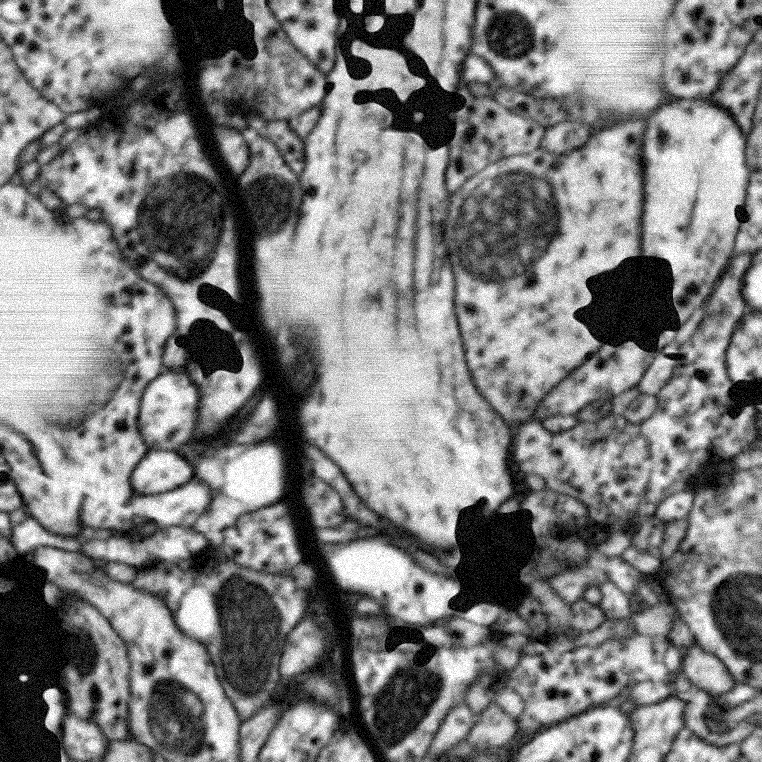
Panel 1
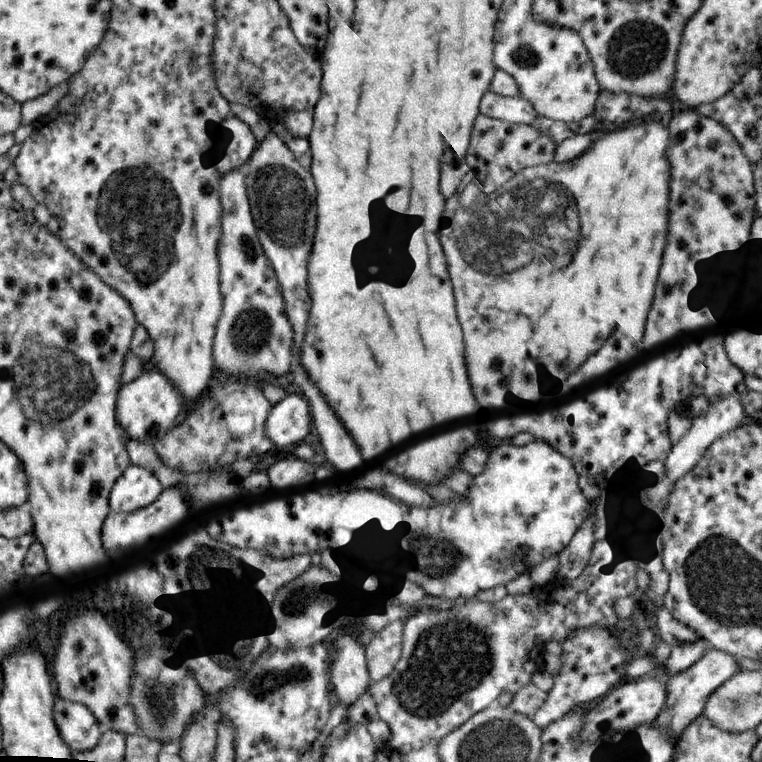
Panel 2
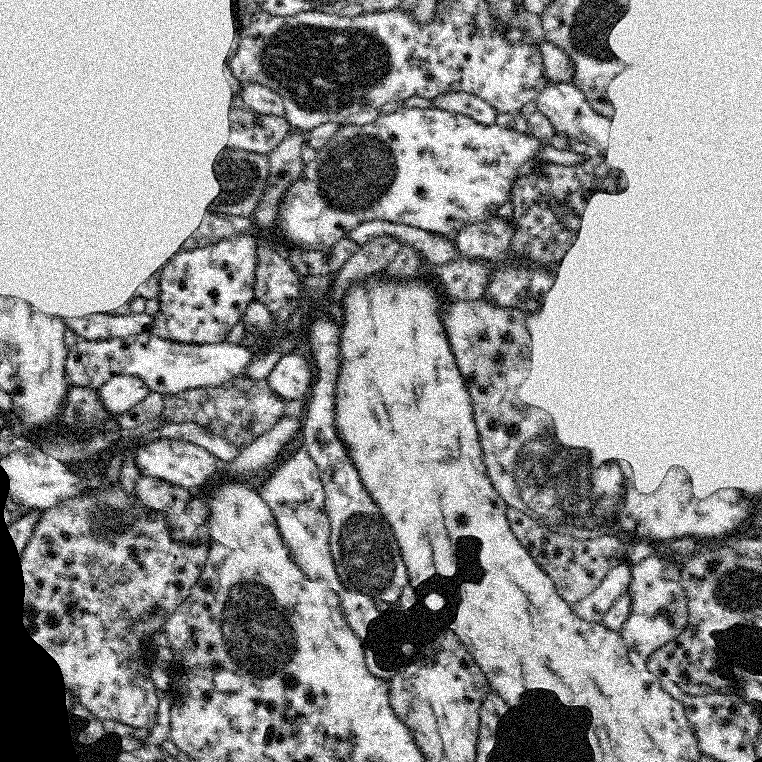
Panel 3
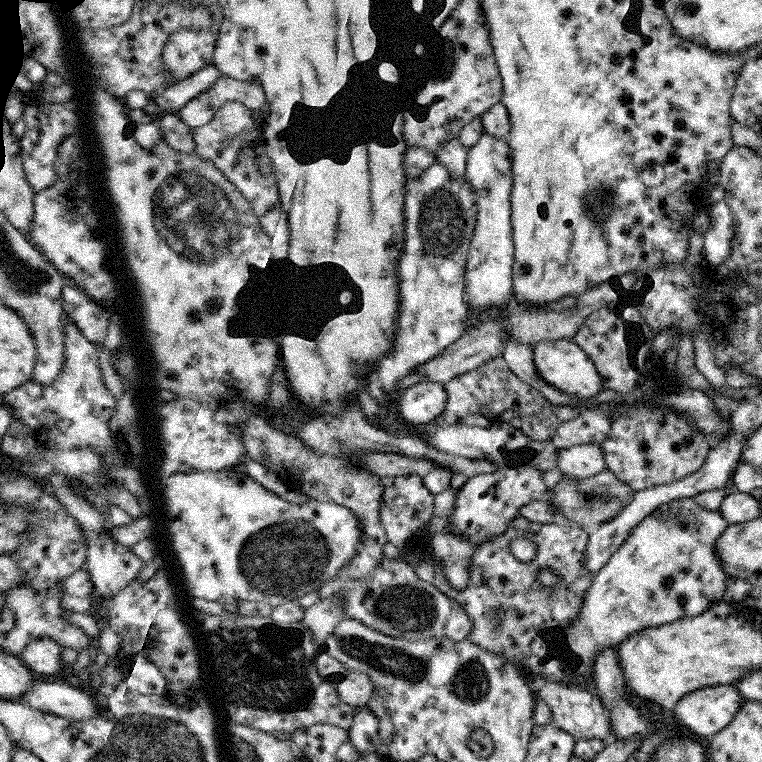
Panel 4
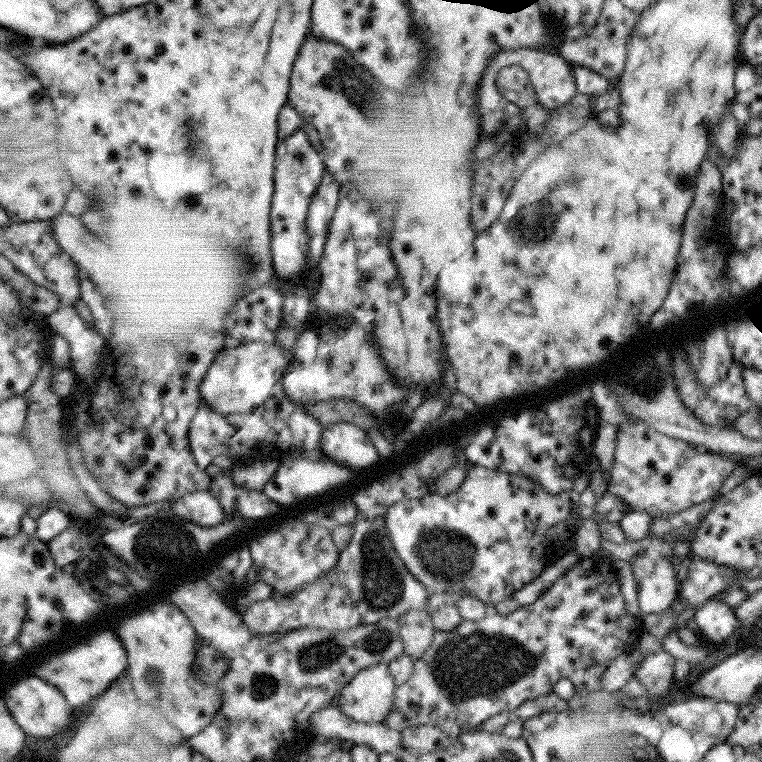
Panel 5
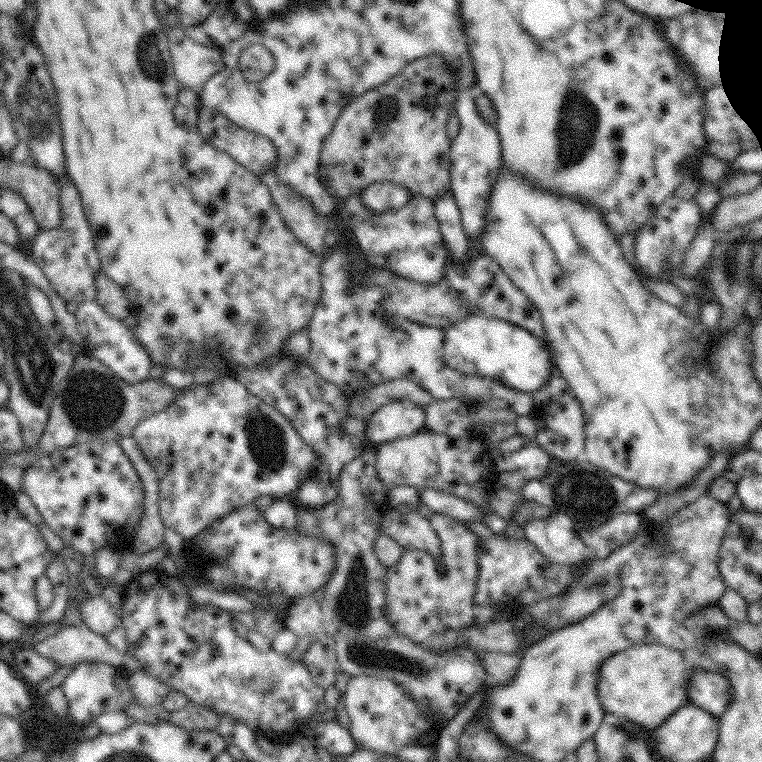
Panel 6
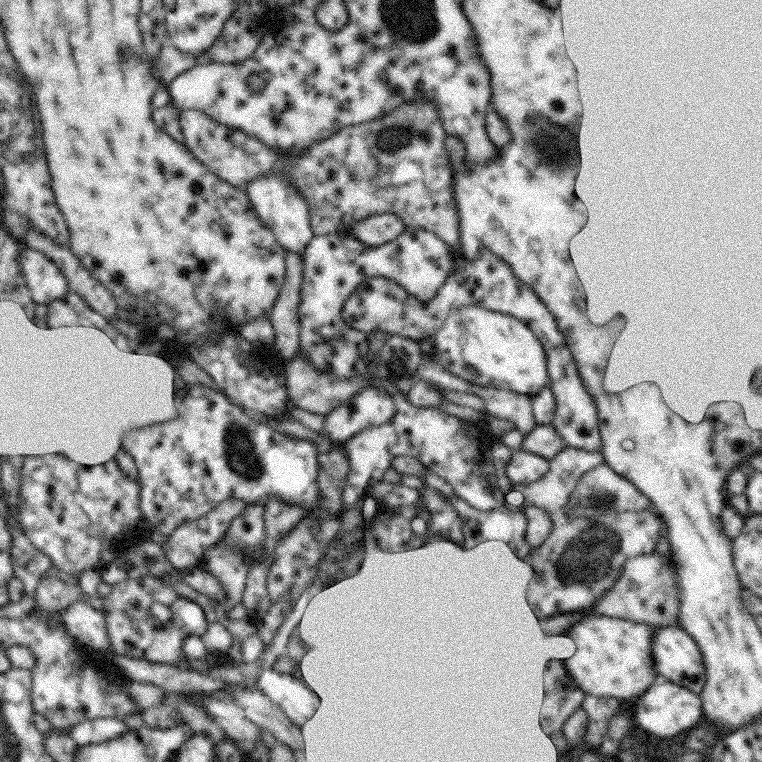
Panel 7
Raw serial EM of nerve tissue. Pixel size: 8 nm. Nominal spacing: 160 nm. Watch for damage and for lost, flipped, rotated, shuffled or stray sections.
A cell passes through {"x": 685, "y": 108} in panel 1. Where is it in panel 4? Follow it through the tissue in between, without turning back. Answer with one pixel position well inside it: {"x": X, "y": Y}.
{"x": 93, "y": 243}

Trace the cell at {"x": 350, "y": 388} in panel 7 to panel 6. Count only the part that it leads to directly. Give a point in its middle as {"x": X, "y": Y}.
{"x": 361, "y": 405}

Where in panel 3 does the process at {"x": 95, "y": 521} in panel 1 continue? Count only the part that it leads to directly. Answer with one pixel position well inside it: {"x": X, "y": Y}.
{"x": 165, "y": 367}

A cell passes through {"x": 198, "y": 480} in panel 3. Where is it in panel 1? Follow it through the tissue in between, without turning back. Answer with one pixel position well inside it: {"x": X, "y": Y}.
{"x": 167, "y": 420}

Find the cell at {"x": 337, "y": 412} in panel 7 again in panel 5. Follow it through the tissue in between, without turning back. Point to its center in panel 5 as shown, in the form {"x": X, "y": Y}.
{"x": 344, "y": 443}

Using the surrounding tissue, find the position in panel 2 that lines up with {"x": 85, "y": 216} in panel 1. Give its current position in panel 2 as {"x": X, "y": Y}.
{"x": 44, "y": 212}

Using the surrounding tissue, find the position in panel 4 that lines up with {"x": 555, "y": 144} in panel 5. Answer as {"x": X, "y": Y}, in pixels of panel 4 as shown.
{"x": 195, "y": 160}

